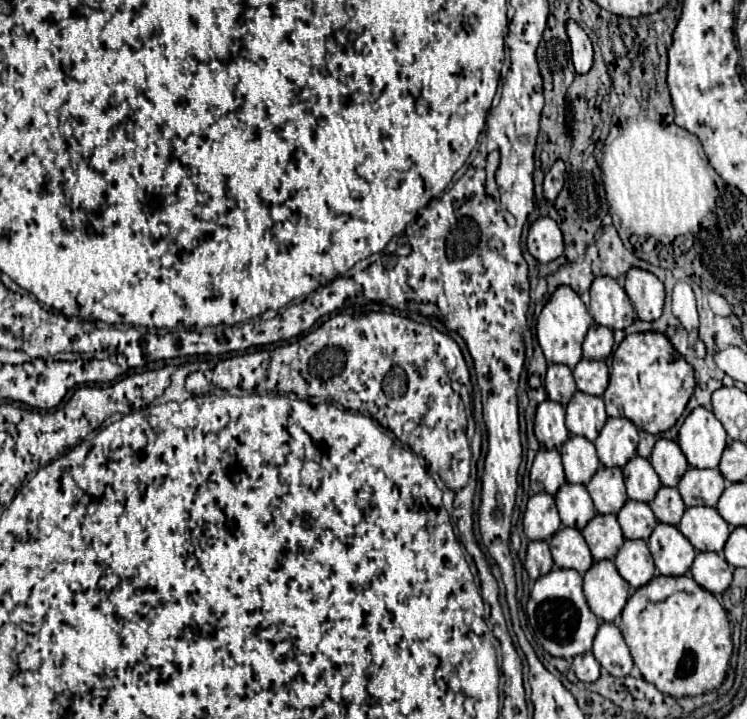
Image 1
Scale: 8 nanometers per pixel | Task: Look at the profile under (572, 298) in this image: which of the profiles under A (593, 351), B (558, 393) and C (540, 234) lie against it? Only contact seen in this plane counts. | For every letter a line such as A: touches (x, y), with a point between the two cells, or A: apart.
A: touches (583, 340)
B: touches (562, 364)
C: apart

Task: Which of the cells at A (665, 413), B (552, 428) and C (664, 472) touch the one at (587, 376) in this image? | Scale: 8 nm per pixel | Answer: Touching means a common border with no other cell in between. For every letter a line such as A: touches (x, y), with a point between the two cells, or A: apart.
A: touches (608, 379)
B: apart
C: apart

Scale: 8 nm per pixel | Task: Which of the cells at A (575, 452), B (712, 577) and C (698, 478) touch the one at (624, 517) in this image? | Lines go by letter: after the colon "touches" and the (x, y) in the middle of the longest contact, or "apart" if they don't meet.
A: apart
B: apart
C: apart

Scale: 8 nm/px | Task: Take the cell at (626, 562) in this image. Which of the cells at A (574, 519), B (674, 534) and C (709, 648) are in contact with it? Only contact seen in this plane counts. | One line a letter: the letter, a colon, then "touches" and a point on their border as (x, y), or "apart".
A: apart
B: touches (651, 557)
C: touches (645, 584)

